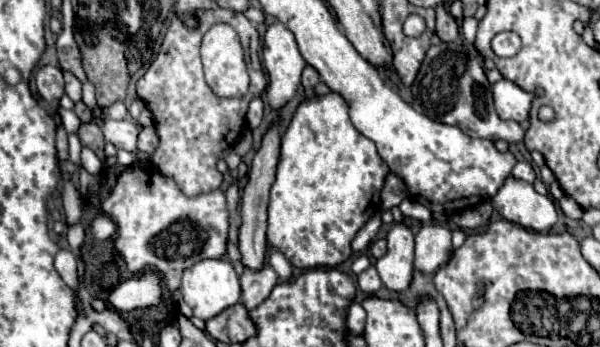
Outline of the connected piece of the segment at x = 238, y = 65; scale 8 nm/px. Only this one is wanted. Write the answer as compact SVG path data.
M217 24L213 26L201 42L201 60L205 66L205 80L213 94L219 98L243 98L249 90L249 74L245 70L245 60L243 60L243 50L237 32L231 26Z

